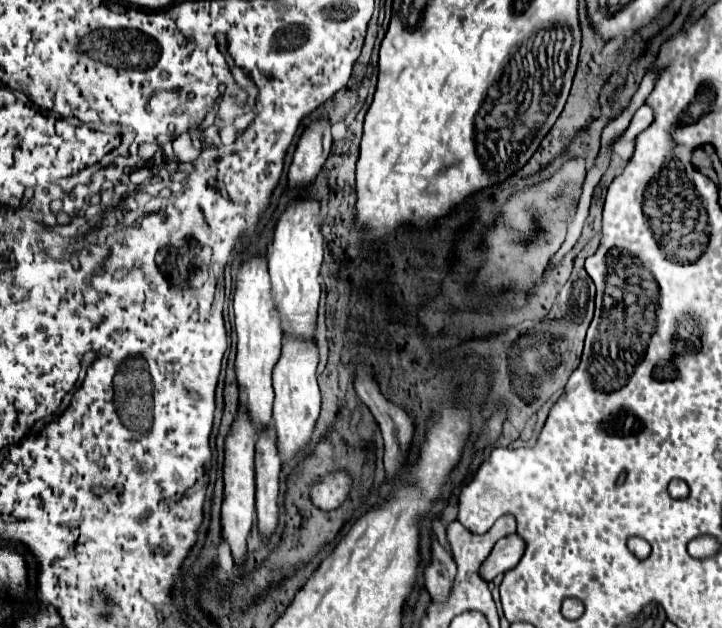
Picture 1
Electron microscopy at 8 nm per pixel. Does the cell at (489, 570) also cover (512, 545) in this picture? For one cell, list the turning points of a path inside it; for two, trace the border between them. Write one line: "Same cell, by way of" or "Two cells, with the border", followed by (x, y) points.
Same cell, by way of (489, 569)

